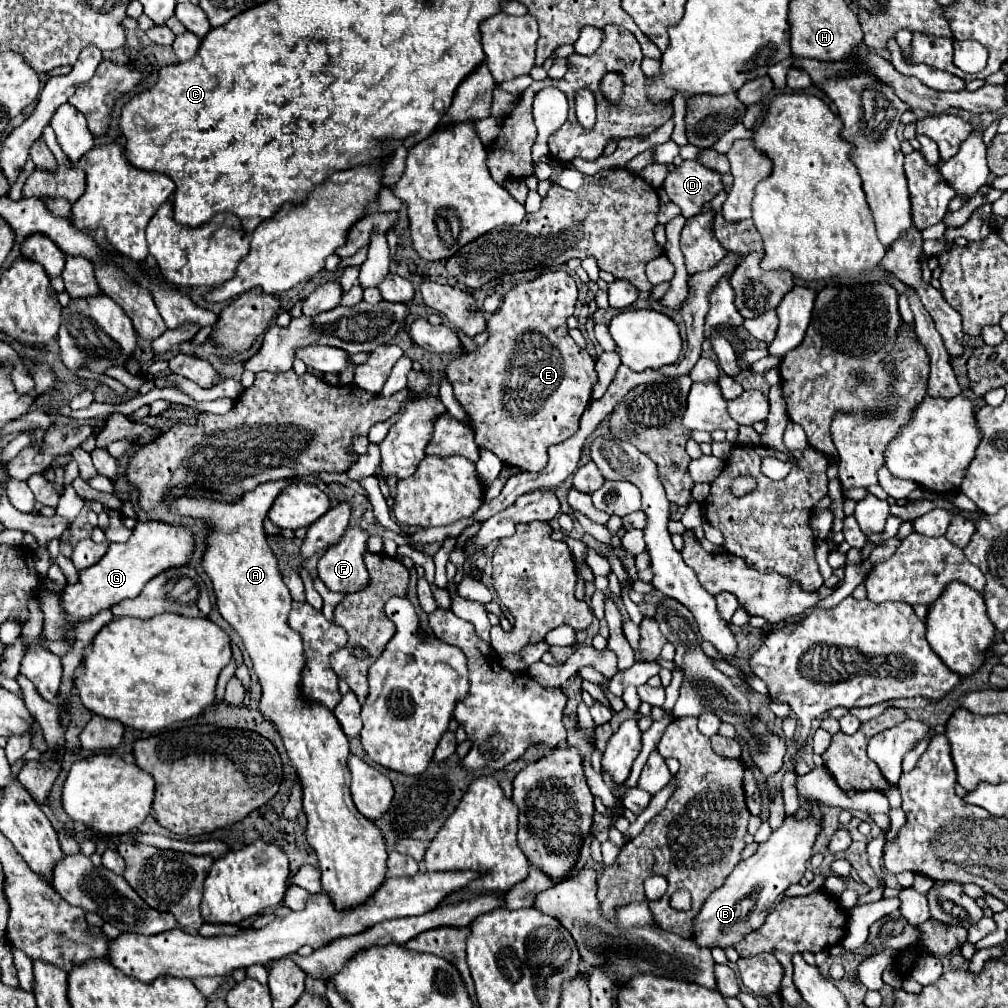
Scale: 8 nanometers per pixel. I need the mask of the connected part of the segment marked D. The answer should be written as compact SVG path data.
M682 161L682 165L676 167L674 171L670 171L666 181L664 181L664 189L670 197L670 201L676 203L682 209L682 215L686 219L698 215L702 211L702 207L722 191L722 187L724 187L722 185L722 175L718 171L712 171L712 169L704 167L700 161Z

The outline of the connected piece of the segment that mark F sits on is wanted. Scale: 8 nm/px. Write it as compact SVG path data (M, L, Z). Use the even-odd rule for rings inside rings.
M348 527L342 539L330 547L318 561L318 577L330 591L354 593L368 583L364 565L368 531L362 527Z

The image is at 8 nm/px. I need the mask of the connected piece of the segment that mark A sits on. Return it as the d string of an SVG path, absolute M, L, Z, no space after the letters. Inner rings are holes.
M290 479L282 481L270 481L258 485L254 491L246 493L234 503L218 503L210 499L198 499L190 495L182 495L172 501L170 511L176 515L186 515L194 519L202 519L206 525L210 525L212 533L208 535L206 541L206 551L202 555L202 569L210 577L214 595L216 595L216 605L220 615L234 627L234 631L242 637L242 643L254 663L254 671L258 675L258 681L262 685L262 701L260 701L260 713L268 717L280 731L284 739L284 747L288 751L288 757L300 777L302 791L304 791L304 813L308 817L308 827L306 827L306 837L308 843L314 847L318 861L320 861L320 871L322 871L322 889L334 899L336 907L352 907L362 901L366 901L386 879L386 859L388 851L382 839L382 833L374 827L370 819L366 819L352 803L350 799L350 771L346 767L346 759L350 755L348 749L348 737L340 729L338 721L334 719L332 711L318 703L310 703L302 699L300 693L300 671L304 667L304 647L302 647L302 637L286 627L288 611L292 607L292 597L288 587L282 581L282 573L278 569L278 561L264 539L264 529L262 521L278 497L278 493L292 483Z

